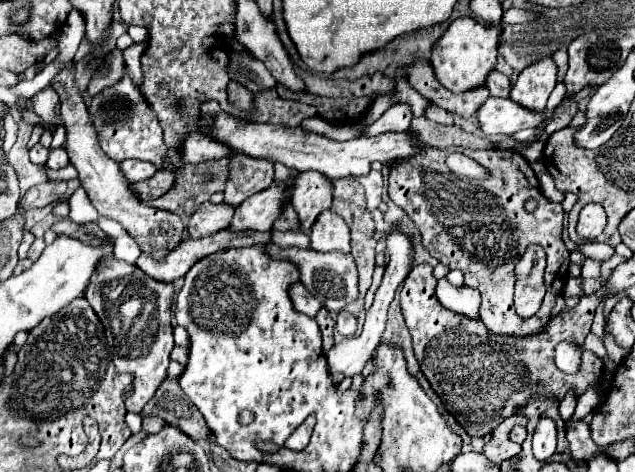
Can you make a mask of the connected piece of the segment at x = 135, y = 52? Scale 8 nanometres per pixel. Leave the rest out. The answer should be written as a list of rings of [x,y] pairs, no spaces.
[[[143,41],[143,43],[133,43],[131,47],[127,47],[127,49],[123,51],[123,55],[125,55],[125,63],[127,63],[127,67],[129,67],[129,73],[133,75],[133,79],[135,79],[137,85],[141,85],[139,59],[141,59],[141,55],[145,53],[145,49],[147,49],[147,43]]]

